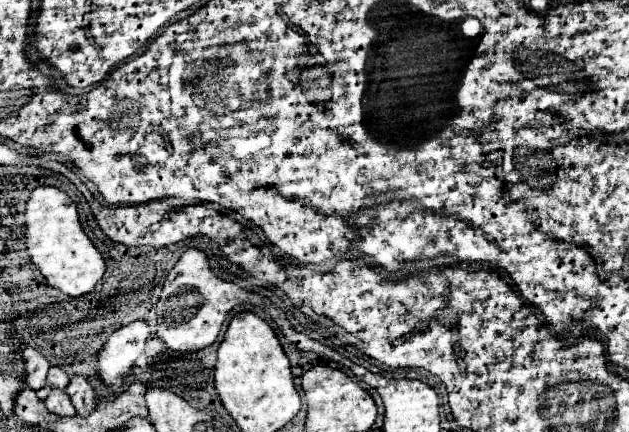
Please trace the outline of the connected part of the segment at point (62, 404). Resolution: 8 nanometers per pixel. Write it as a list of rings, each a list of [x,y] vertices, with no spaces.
[[[52,390],[48,394],[48,398],[44,400],[44,404],[46,404],[48,412],[58,414],[58,416],[74,416],[76,414],[76,410],[64,390]]]

